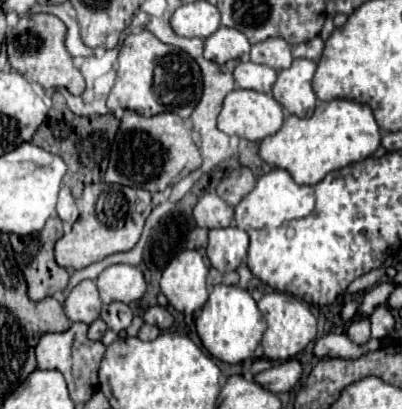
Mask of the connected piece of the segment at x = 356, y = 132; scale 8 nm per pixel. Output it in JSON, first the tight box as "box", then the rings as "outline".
{"box":[260,100,380,184],"outline":[[[354,100],[320,102],[310,118],[288,116],[282,128],[260,142],[260,158],[276,168],[288,170],[298,184],[318,184],[328,172],[340,170],[352,162],[366,160],[380,146],[380,128],[372,110]]]}

